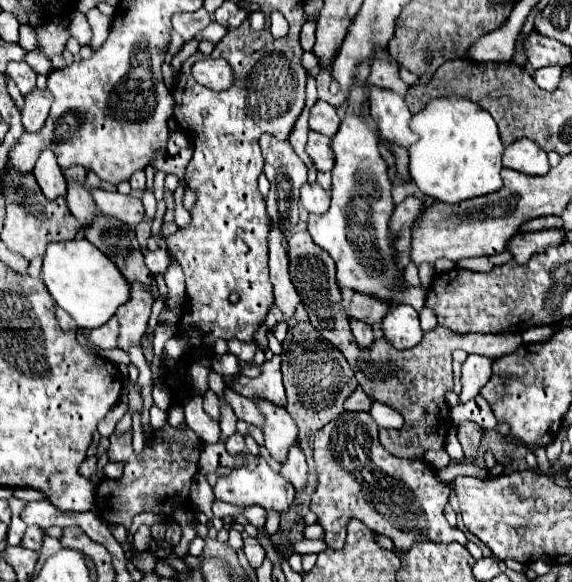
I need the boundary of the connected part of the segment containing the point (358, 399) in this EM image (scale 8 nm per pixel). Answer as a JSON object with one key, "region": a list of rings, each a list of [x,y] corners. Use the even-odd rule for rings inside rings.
{"region":[[[361,387],[355,389],[355,393],[345,401],[345,411],[369,411],[371,399],[363,393]]]}

